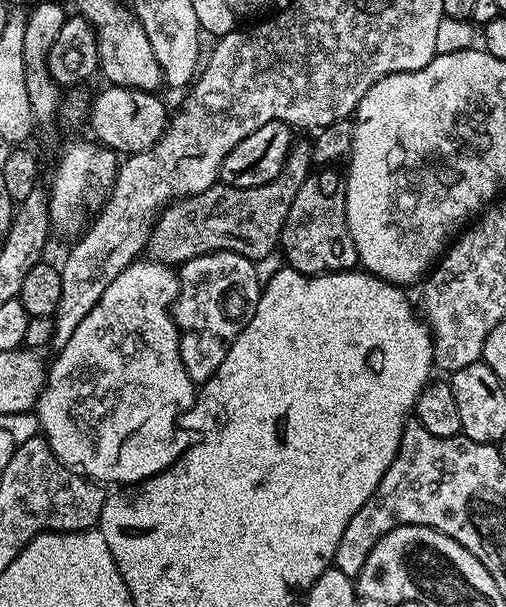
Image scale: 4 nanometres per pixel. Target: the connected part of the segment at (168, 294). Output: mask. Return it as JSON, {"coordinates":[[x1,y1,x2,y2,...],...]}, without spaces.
{"coordinates":[[150,258,134,260,129,267,121,270,121,274,117,274,117,278,113,278,113,282,109,282,109,290,101,294,101,302,97,302,97,306,93,306,93,310,85,314,81,326,73,330,73,338,69,338,69,342,65,342,65,346,58,349,56,356,59,357,47,368,47,383,43,385,43,393,39,396,37,415,39,431,43,439,66,468,71,468,79,475,86,476,87,479,104,486,110,484,115,484,111,486,138,486,149,477,170,468,171,464,177,462,177,458,189,447,188,433,181,430,181,417,195,404,197,385,189,378,189,370,185,370,185,362,181,362,179,327,175,325,173,315,173,301,179,291,179,278,174,267]]}

